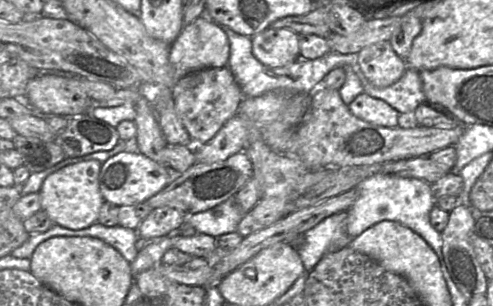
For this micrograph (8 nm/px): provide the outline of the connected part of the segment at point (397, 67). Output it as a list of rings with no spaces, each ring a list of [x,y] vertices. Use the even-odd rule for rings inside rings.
[[[389,41],[365,47],[357,54],[359,67],[374,86],[384,88],[397,82],[406,72],[406,60],[400,58]]]

